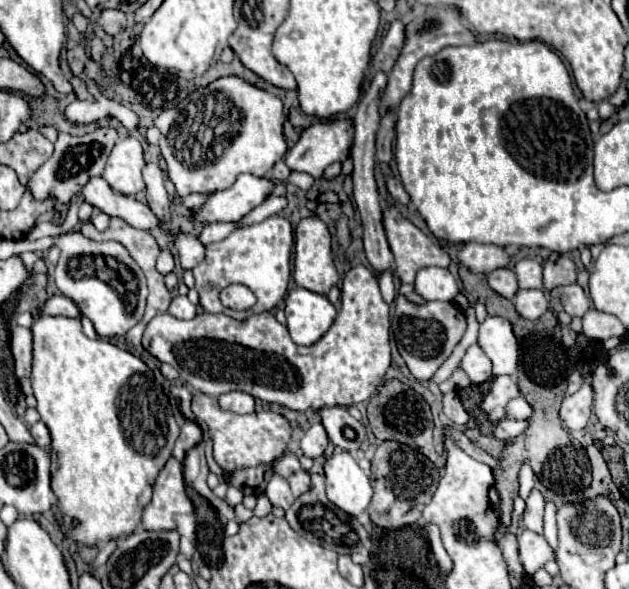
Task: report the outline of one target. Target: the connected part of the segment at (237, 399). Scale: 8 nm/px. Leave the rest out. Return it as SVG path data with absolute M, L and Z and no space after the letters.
M231 391L231 393L221 395L219 405L221 405L221 409L233 411L233 413L239 413L239 415L255 411L255 399L249 393L243 393L243 391Z

